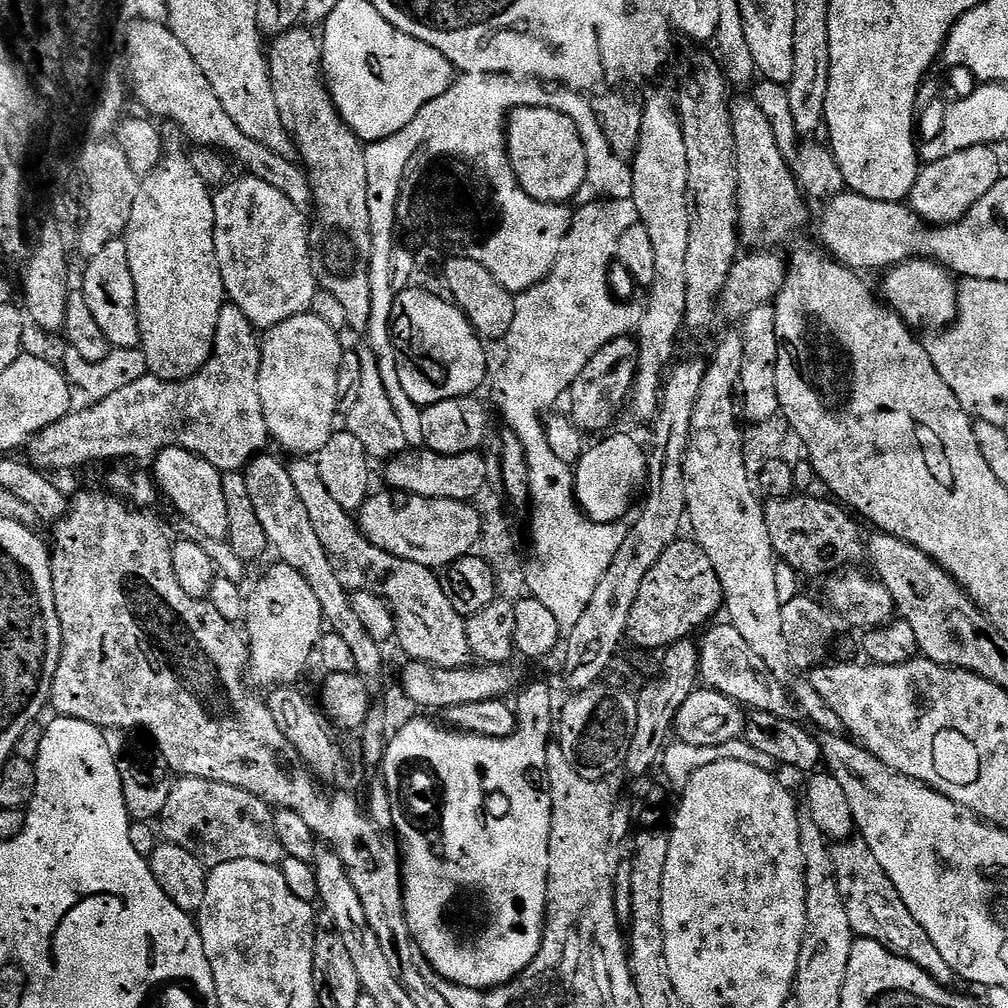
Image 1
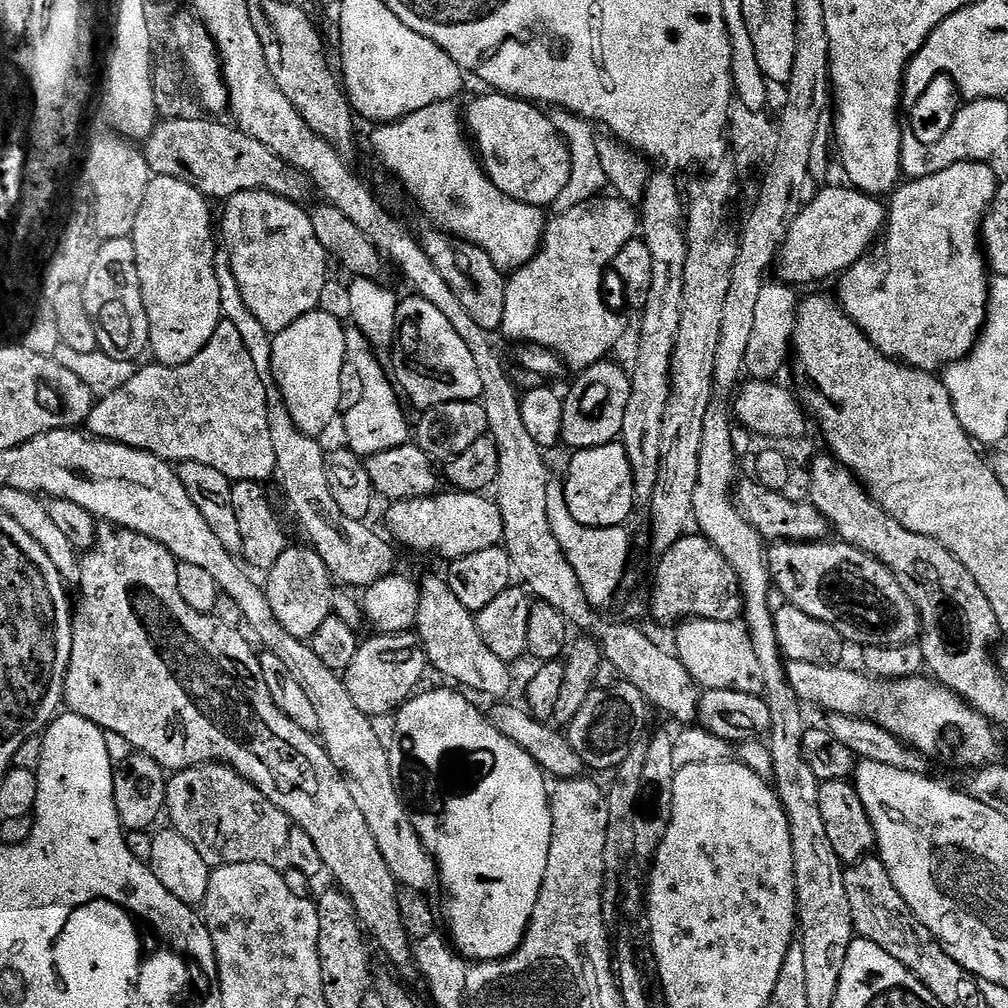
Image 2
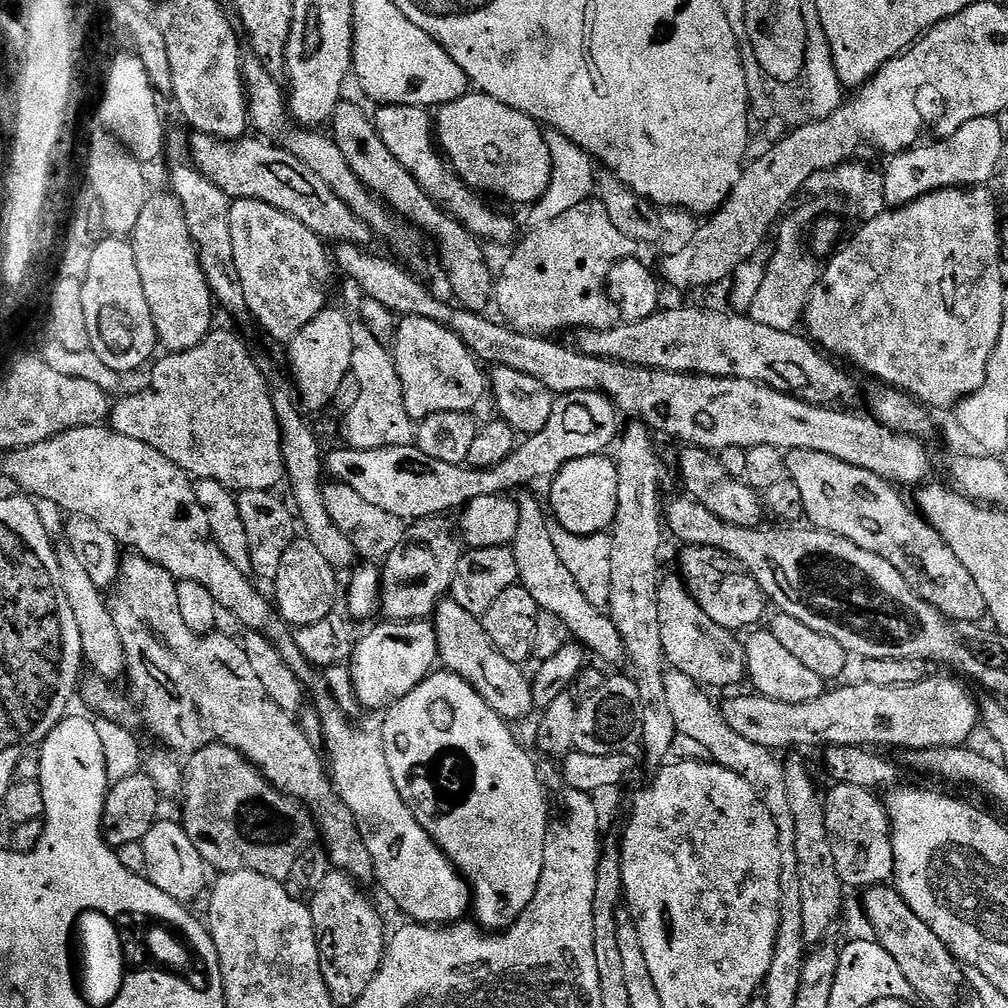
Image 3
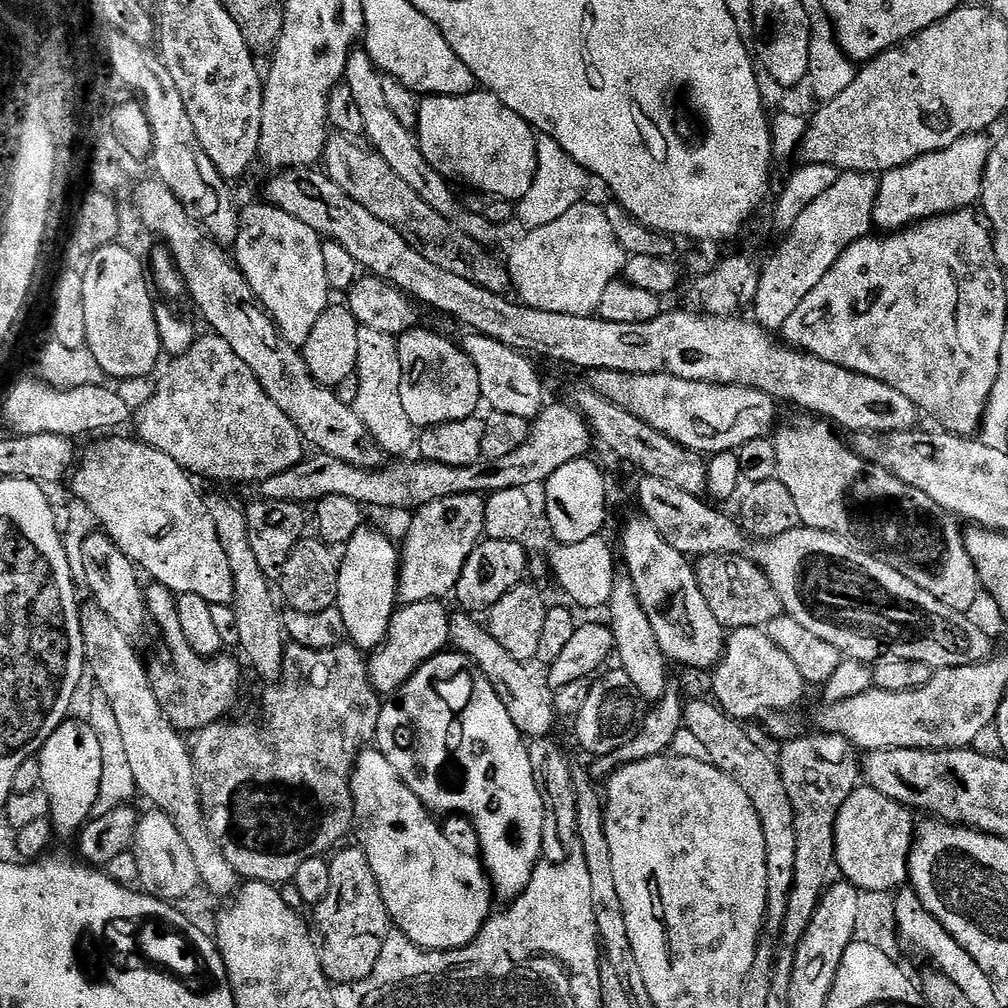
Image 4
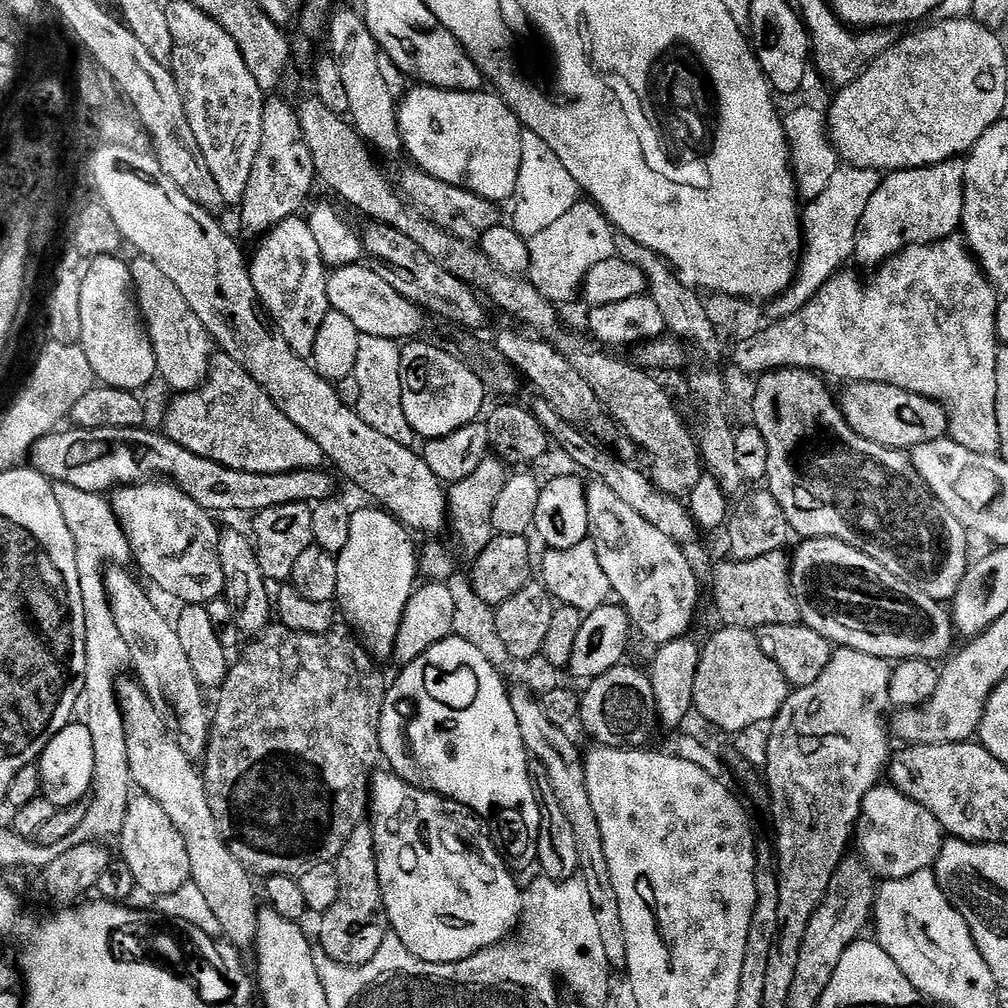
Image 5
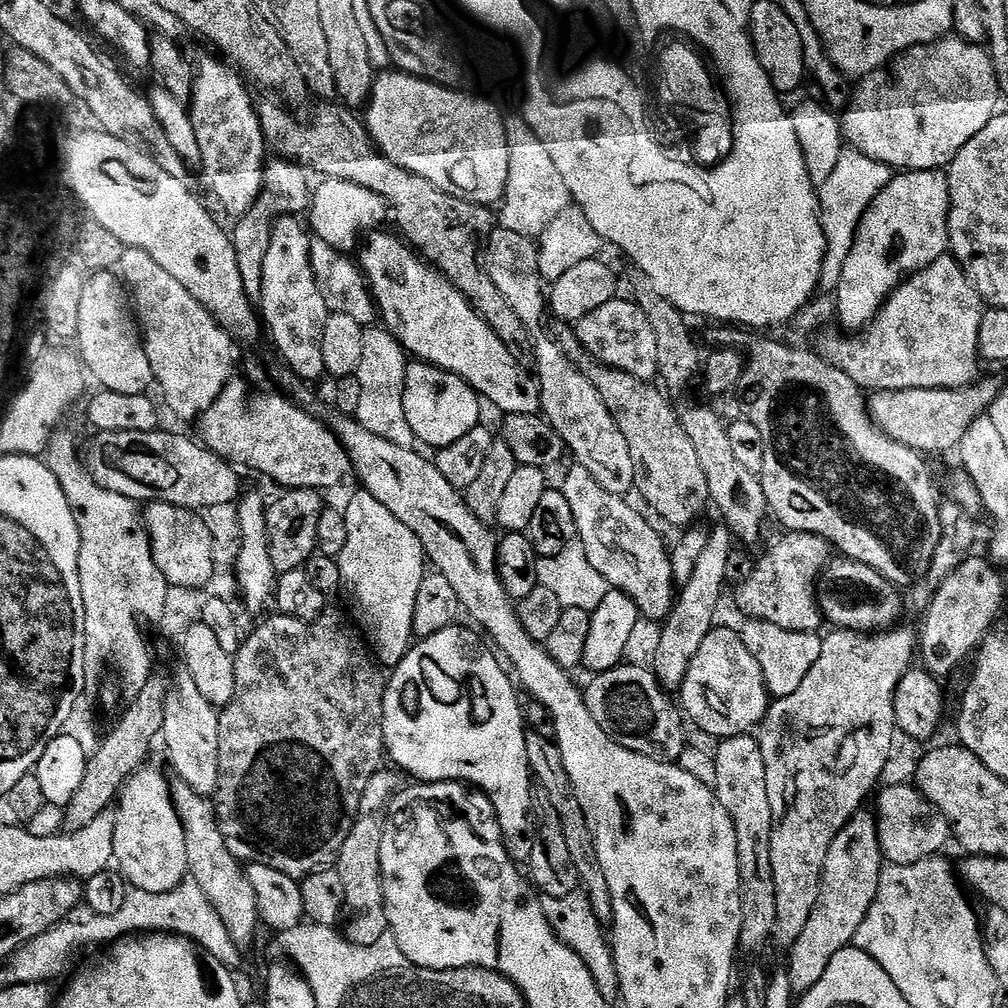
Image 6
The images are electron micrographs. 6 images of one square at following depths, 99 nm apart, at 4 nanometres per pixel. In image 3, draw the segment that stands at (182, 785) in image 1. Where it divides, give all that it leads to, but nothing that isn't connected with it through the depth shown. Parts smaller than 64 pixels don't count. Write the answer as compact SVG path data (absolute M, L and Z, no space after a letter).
M211 744L202 750L191 753L191 755L187 757L187 760L186 767L183 769L184 787L182 789L182 801L184 800L184 817L182 817L182 823L186 834L190 834L190 842L194 842L198 854L202 854L205 865L207 865L209 869L216 868L215 871L217 873L250 870L254 874L266 874L266 878L274 878L281 882L287 881L289 877L291 877L298 856L308 847L317 843L318 829L315 816L313 816L300 801L294 799L292 796L287 796L285 792L278 791L241 752L234 750L230 746L226 746L225 744Z

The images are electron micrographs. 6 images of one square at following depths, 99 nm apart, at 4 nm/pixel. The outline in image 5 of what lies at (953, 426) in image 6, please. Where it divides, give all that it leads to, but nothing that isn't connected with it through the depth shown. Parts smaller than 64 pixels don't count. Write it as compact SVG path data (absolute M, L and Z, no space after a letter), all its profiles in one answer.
M858 382L848 384L844 393L839 393L838 403L846 422L855 432L862 434L862 438L870 438L870 442L878 442L878 446L895 448L897 450L911 450L922 442L934 442L948 436L948 415L944 407L925 396L910 394L906 390L898 390L898 386L886 386L878 382Z

